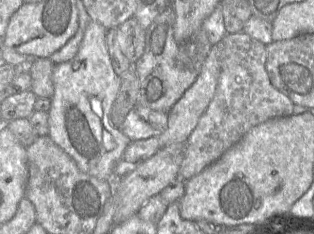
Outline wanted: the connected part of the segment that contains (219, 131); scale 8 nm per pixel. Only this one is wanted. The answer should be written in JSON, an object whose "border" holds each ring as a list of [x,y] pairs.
{"border":[[[241,31],[227,34],[215,46],[220,76],[211,102],[185,144],[178,174],[185,181],[217,161],[253,127],[275,117],[293,115],[294,103],[270,82],[265,44]]]}

